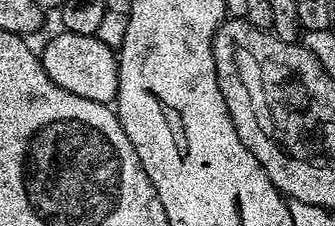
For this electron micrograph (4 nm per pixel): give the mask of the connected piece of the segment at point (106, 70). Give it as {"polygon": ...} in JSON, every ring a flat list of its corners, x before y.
{"polygon":[[59,32,48,43,44,50,39,51,40,63,58,84,58,88,66,88,66,92,74,92,74,96,82,96,86,100,112,104,116,101,118,92,118,54,103,42,103,37,91,34,90,36,78,36,67,32]]}

